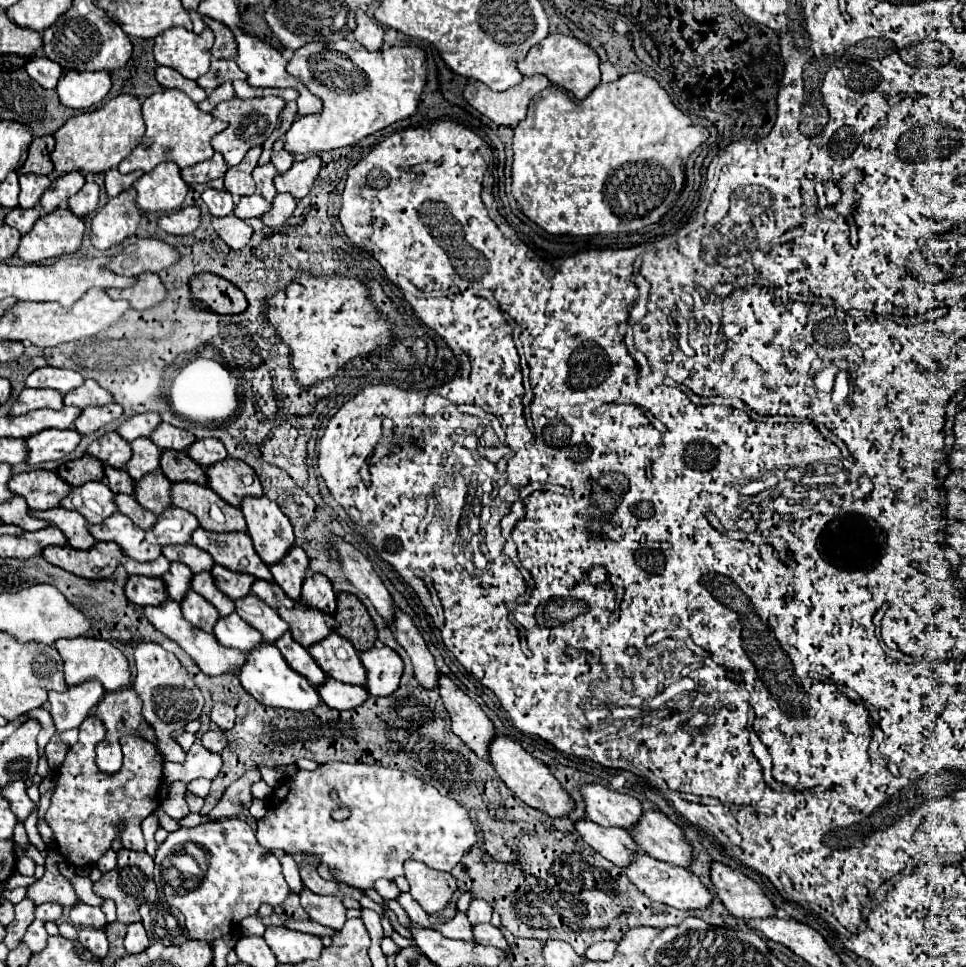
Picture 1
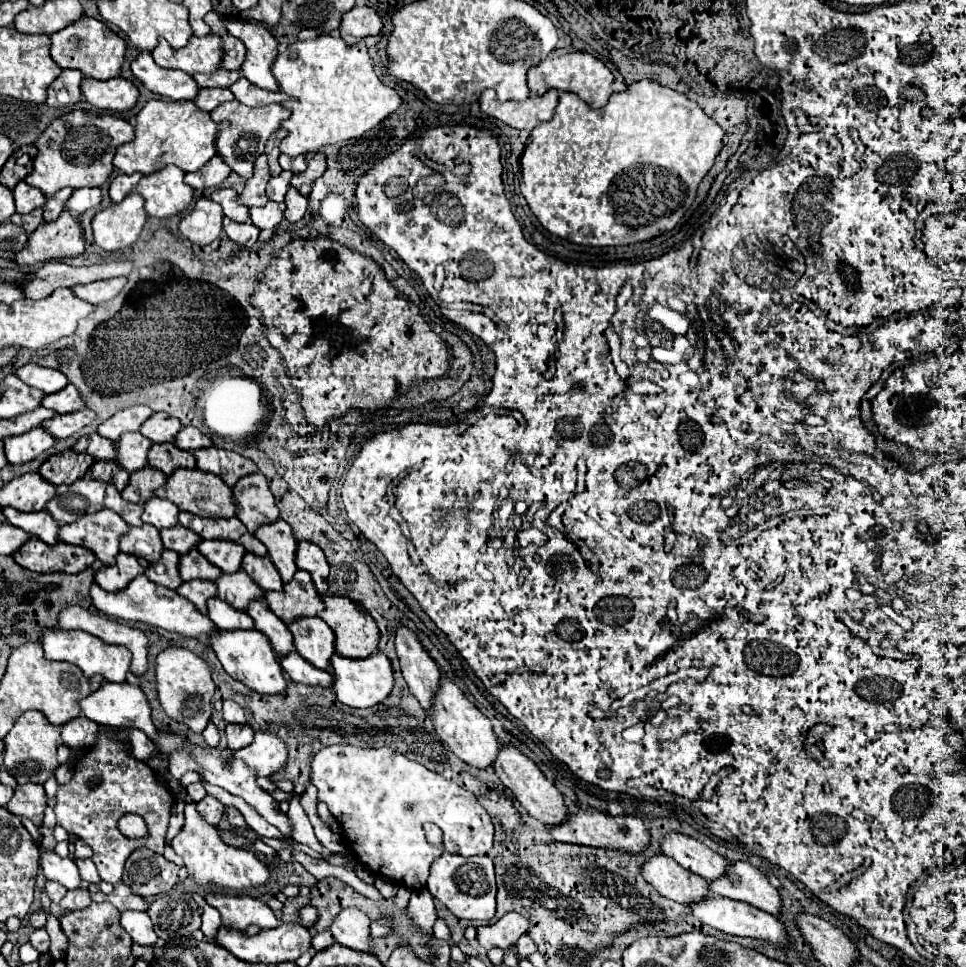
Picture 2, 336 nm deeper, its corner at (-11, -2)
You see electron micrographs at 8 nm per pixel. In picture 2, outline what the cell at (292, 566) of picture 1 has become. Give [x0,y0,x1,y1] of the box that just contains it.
[254,520,298,584]

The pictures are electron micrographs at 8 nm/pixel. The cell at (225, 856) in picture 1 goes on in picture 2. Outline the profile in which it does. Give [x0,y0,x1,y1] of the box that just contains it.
[172,802,270,894]

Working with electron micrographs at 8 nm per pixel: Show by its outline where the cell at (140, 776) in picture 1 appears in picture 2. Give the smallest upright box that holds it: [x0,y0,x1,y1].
[54,726,174,884]

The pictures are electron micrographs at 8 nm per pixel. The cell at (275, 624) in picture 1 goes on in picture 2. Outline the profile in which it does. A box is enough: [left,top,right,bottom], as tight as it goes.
[216,570,264,612]

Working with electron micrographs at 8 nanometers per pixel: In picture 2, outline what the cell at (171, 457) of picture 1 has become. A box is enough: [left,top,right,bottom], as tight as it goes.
[148,444,196,476]

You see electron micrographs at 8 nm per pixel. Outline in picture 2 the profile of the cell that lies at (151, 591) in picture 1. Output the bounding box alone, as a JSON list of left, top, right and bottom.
[94,552,150,592]

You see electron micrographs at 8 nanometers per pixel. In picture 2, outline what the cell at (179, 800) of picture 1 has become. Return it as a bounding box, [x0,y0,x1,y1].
[196,796,224,824]

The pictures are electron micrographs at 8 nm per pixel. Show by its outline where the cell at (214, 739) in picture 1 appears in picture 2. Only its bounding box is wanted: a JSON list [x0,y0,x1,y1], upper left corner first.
[226,724,254,750]

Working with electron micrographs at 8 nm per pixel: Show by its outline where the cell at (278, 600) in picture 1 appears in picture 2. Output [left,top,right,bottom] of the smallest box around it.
[242,554,284,590]

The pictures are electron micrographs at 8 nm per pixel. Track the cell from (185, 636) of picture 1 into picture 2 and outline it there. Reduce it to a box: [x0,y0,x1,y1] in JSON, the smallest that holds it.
[92,574,218,640]

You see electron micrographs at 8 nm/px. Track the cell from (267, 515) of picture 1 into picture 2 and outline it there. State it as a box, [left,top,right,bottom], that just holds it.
[232,474,280,534]

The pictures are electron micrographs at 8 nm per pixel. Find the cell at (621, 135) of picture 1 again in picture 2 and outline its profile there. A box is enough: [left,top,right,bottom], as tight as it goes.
[520,80,724,246]

